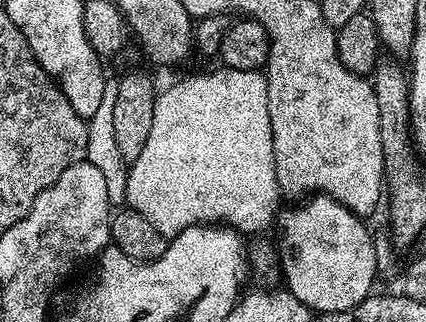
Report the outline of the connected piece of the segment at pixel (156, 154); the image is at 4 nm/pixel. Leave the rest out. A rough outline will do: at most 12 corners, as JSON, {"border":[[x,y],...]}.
{"border":[[218,66],[157,93],[129,165],[117,83],[84,157],[160,234],[280,212],[268,86]]}

